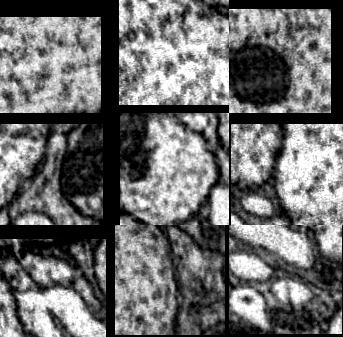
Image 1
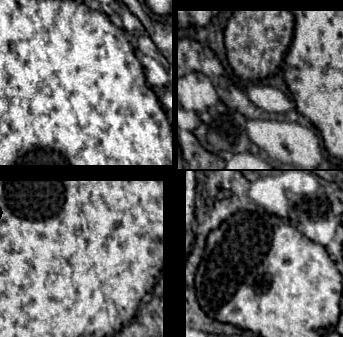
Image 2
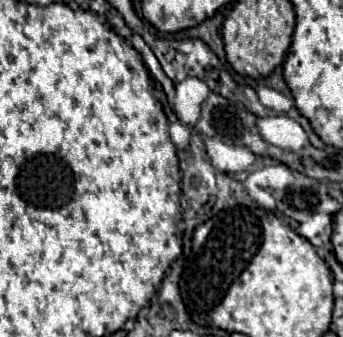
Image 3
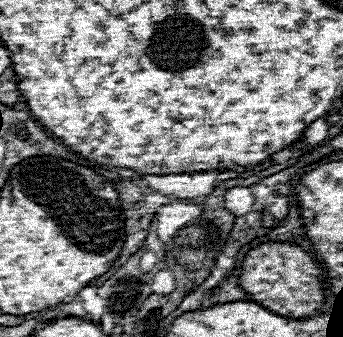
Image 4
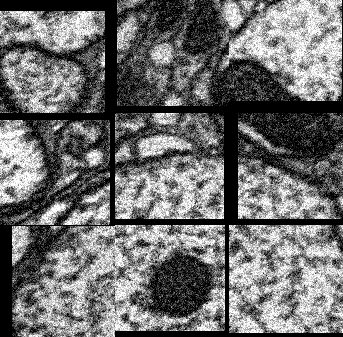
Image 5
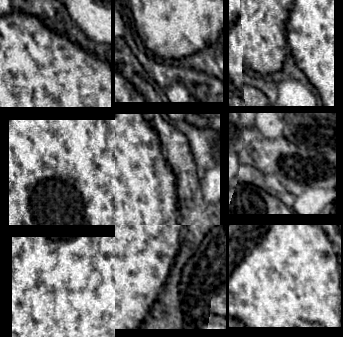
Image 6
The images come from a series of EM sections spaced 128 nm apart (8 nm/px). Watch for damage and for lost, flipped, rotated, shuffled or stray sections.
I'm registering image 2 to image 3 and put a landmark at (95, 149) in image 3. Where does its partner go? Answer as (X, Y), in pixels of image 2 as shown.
(95, 145)

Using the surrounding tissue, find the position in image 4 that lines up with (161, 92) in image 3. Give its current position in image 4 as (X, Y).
(249, 171)

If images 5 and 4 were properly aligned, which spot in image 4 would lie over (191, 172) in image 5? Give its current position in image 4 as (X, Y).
(149, 156)

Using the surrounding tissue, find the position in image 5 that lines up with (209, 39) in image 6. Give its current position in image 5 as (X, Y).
(37, 127)

